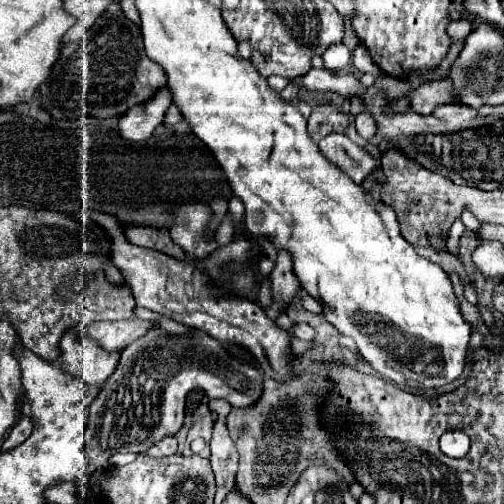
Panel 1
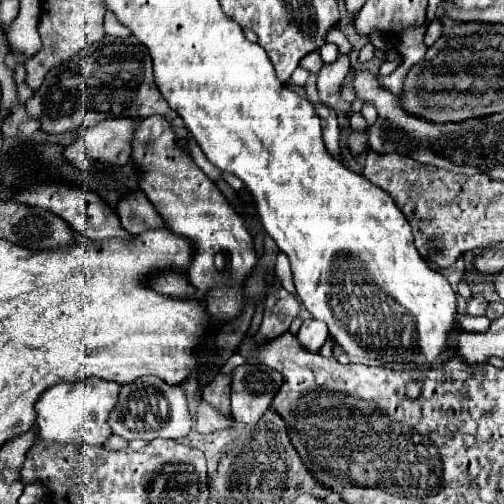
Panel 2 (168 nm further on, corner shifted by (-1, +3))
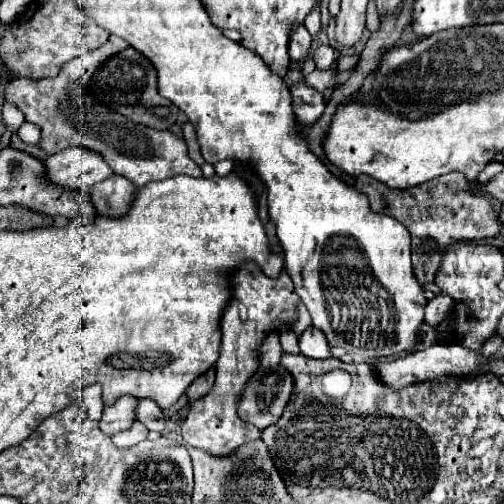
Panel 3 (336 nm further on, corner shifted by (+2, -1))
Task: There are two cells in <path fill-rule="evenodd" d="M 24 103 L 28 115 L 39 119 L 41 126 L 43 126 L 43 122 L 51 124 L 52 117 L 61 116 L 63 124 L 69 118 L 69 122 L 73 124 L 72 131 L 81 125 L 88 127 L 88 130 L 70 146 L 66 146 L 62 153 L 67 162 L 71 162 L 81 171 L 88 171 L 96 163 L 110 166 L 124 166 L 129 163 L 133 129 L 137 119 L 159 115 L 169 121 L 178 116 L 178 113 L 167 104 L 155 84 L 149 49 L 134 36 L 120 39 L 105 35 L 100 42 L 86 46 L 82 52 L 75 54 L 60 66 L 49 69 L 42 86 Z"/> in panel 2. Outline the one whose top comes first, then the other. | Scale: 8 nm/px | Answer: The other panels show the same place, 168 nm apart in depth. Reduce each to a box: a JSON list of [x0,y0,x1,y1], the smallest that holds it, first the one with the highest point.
[[24,35,178,131],[62,117,137,171]]

